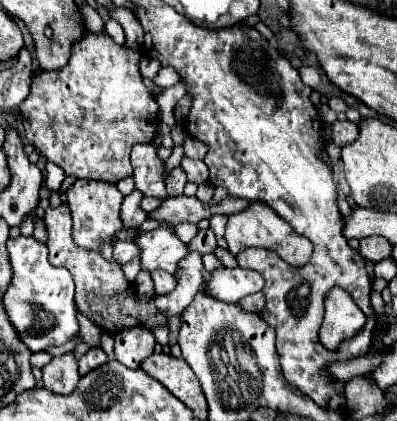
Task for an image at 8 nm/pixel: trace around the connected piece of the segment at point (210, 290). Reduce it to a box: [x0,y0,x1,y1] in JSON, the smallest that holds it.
[205,267,263,303]

